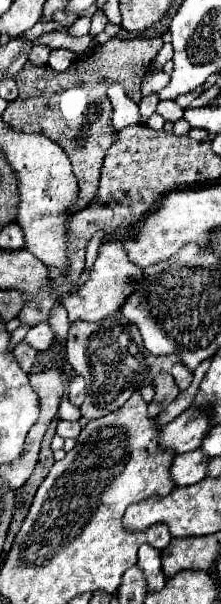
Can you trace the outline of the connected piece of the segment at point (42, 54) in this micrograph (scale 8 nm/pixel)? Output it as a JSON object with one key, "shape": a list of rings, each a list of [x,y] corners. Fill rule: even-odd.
{"shape":[[[35,46],[35,48],[31,48],[31,50],[29,50],[29,62],[37,64],[37,66],[47,64],[49,52],[51,52],[51,48],[47,48],[47,46]]]}

